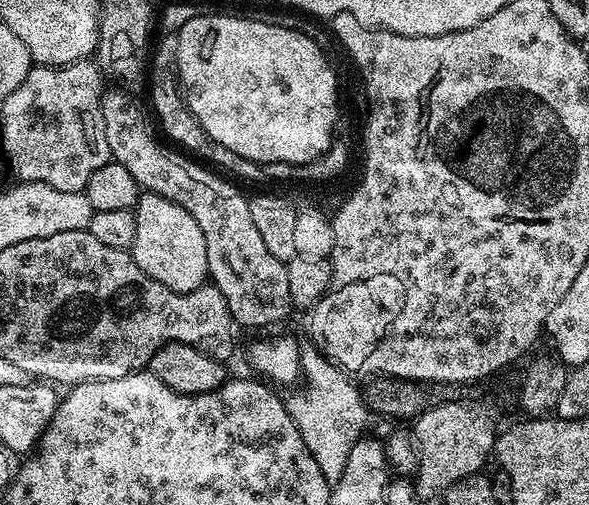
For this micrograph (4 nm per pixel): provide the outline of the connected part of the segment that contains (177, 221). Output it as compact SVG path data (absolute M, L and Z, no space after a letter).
M144 192L134 209L136 225L134 226L134 242L130 249L134 262L147 276L154 278L154 282L162 282L175 292L189 292L198 290L209 279L208 263L206 262L206 238L182 210L170 198L162 198L153 192Z

